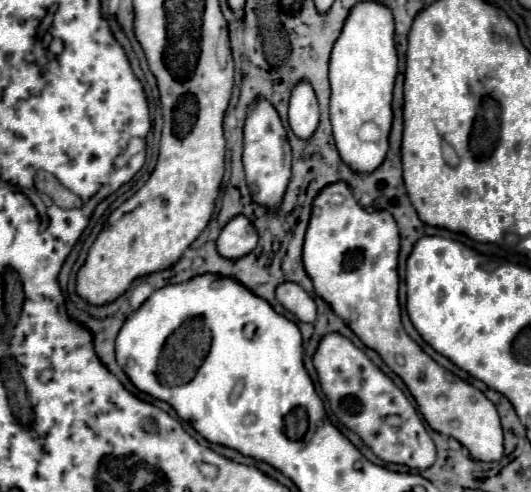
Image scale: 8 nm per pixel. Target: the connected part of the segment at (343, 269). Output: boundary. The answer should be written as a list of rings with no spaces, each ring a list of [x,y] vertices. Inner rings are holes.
[[[344,182],[326,186],[314,200],[302,256],[314,292],[330,304],[334,314],[364,346],[378,352],[384,364],[404,380],[432,430],[456,438],[470,450],[474,460],[496,462],[504,454],[504,446],[494,404],[480,390],[436,364],[402,328],[398,306],[398,250],[400,238],[392,216],[384,210],[366,212]]]

